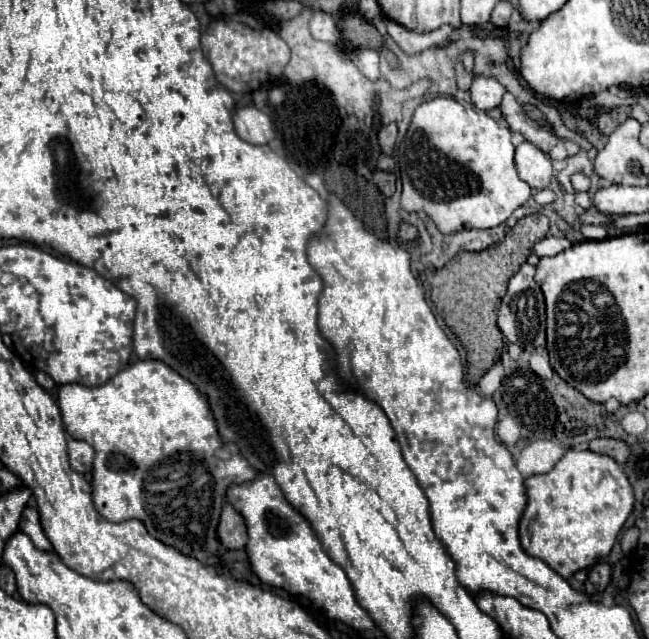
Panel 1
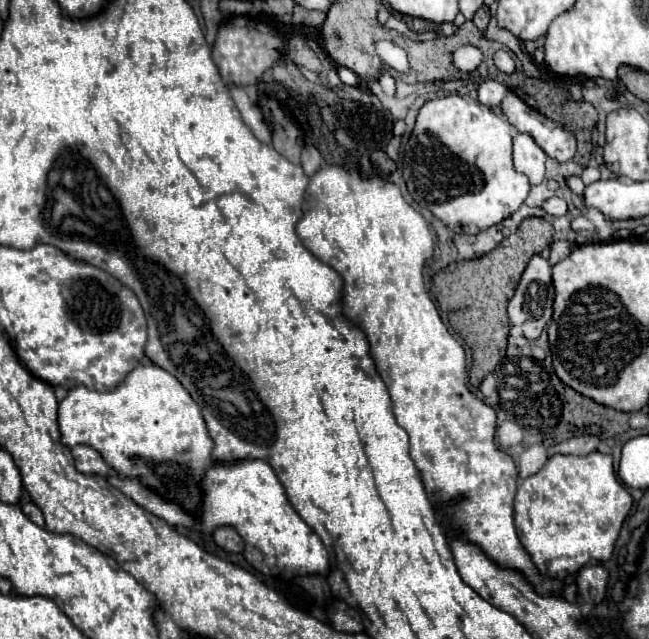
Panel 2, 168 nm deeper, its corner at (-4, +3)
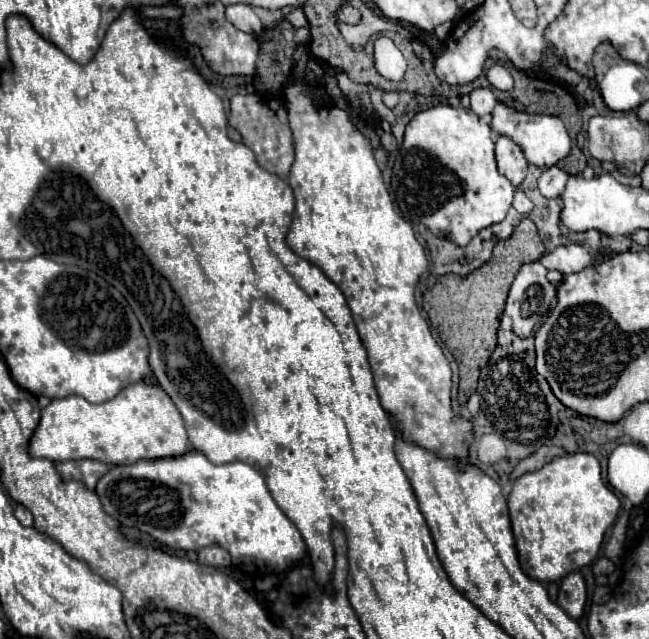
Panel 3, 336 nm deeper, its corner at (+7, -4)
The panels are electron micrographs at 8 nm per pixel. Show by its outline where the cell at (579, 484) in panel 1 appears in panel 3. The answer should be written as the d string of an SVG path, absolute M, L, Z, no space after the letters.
M566 454L512 484L508 496L512 532L524 572L538 582L556 582L594 562L604 532L618 516L620 500L604 484L600 462L592 454Z

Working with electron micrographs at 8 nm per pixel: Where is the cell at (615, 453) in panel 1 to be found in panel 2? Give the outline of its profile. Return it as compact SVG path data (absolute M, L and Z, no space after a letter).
M583 435L583 437L573 437L573 439L567 439L563 443L557 443L553 447L549 447L549 455L555 455L555 453L563 453L563 455L587 455L591 451L595 451L599 445L599 437L595 435Z

